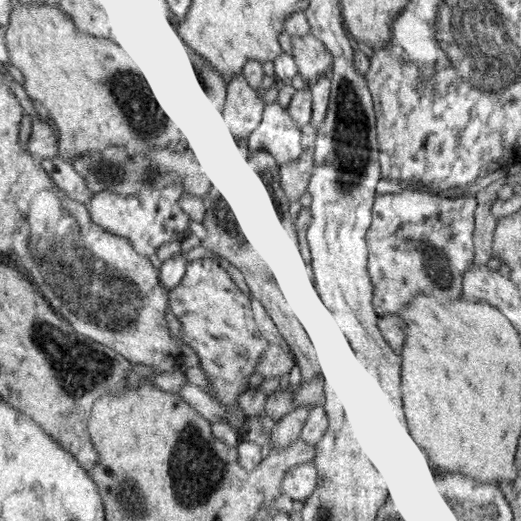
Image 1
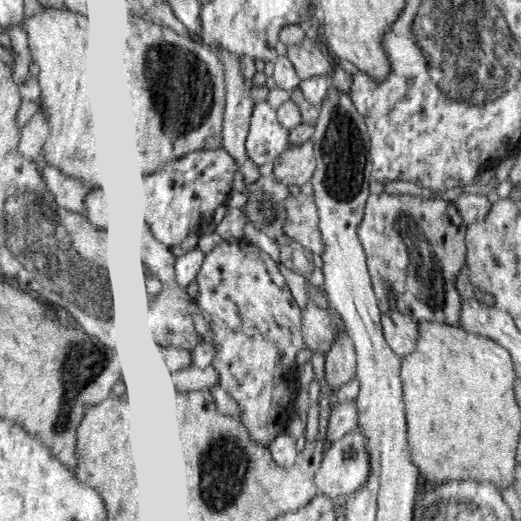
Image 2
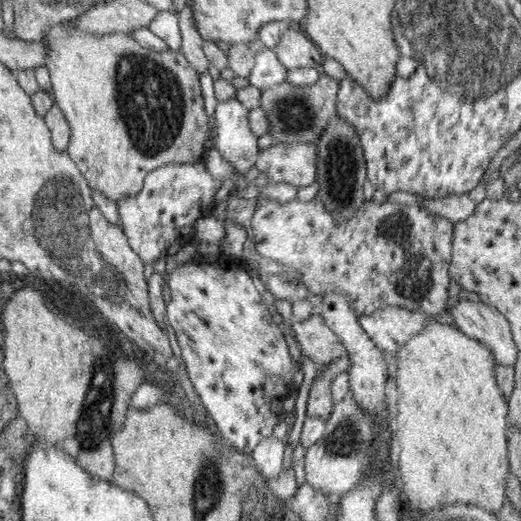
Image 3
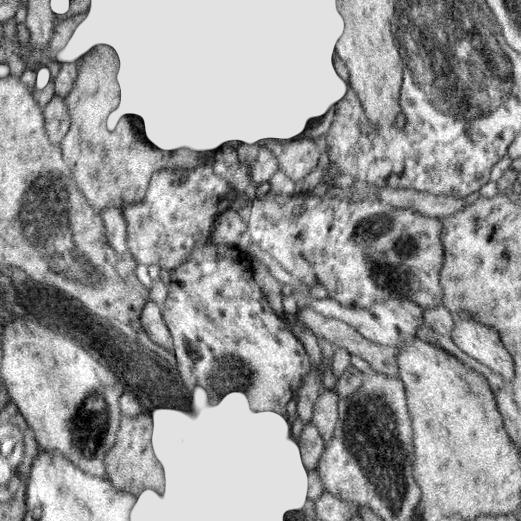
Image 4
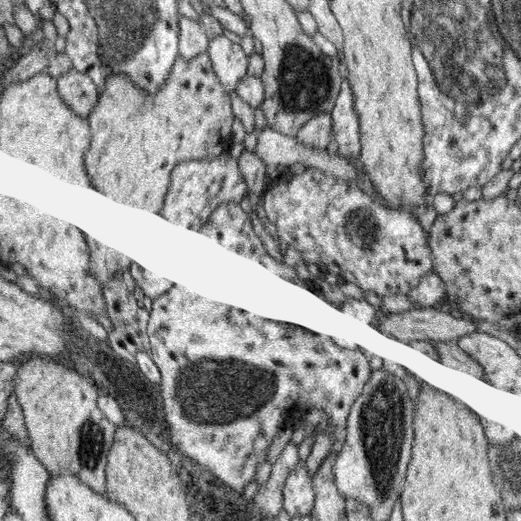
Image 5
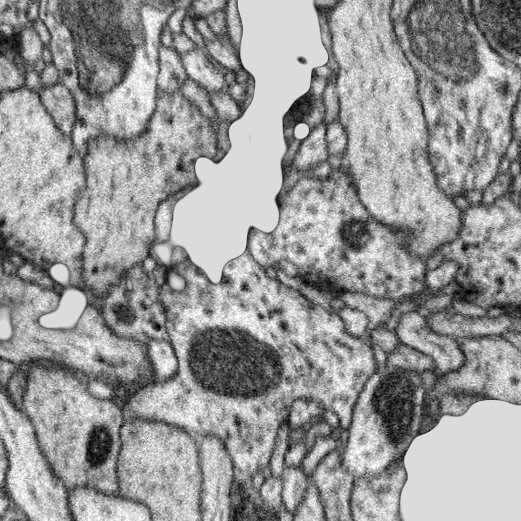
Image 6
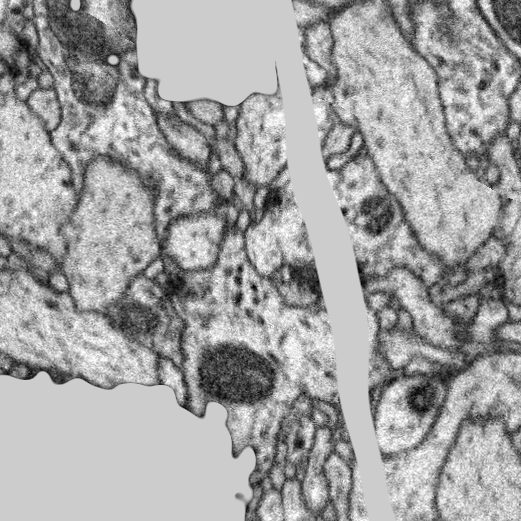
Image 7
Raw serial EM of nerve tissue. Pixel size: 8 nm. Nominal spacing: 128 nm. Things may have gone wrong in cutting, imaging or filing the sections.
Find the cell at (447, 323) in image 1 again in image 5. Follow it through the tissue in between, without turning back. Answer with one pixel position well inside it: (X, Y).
(446, 500)

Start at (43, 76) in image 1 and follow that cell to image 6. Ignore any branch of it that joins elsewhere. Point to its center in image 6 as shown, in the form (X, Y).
(125, 180)

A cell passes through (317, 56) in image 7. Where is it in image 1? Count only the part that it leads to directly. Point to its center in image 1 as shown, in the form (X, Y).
(313, 59)

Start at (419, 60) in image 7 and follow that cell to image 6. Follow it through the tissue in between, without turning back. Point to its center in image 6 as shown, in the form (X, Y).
(378, 91)

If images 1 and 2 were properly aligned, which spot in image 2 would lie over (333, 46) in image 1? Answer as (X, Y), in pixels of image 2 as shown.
(323, 59)

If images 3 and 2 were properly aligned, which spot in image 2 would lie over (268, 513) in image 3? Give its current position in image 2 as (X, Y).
(284, 520)

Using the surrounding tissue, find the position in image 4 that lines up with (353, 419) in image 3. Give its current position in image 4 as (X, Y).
(358, 420)

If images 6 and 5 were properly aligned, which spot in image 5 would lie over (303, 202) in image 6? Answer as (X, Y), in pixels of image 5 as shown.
(306, 180)

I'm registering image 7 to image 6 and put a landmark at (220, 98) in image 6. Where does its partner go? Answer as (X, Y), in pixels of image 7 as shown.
(214, 108)

